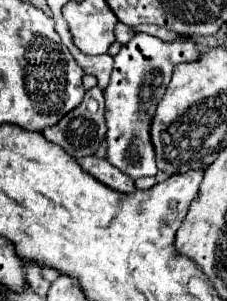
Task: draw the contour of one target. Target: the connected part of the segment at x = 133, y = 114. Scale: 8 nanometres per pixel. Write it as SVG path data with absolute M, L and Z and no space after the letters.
M136 34L132 42L124 44L122 50L114 56L114 72L110 84L104 92L106 96L106 160L130 174L132 180L142 176L156 176L156 152L150 140L150 126L156 114L156 108L168 88L172 70L180 62L192 62L200 56L194 40L176 40L162 42L150 34Z

